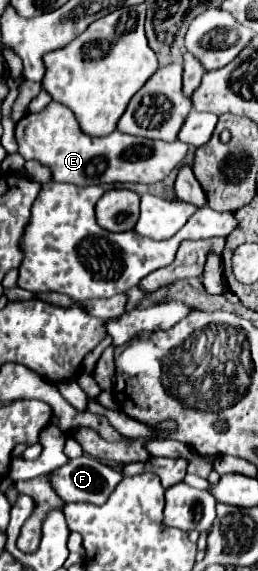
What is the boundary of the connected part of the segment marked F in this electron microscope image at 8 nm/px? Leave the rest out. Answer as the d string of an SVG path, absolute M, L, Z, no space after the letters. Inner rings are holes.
M82 455L52 471L48 479L52 489L64 503L86 501L102 505L106 503L110 491L114 491L122 475L106 463L90 455Z

